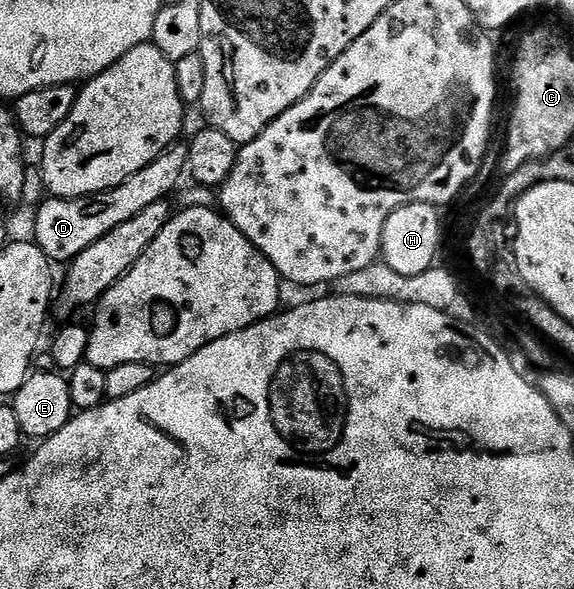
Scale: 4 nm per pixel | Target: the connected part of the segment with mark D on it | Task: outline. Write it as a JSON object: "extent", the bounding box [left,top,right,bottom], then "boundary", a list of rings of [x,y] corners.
{"extent":[32,141,189,264],"boundary":[[[178,141],[155,161],[151,161],[147,169],[139,169],[135,177],[127,177],[127,181],[123,181],[123,185],[115,189],[100,191],[83,199],[46,198],[36,208],[37,220],[33,223],[32,238],[54,264],[68,264],[117,225],[131,221],[132,217],[138,216],[143,209],[150,208],[155,202],[168,200],[169,194],[178,190],[177,182],[186,178],[188,165],[189,148],[184,142]]]}

